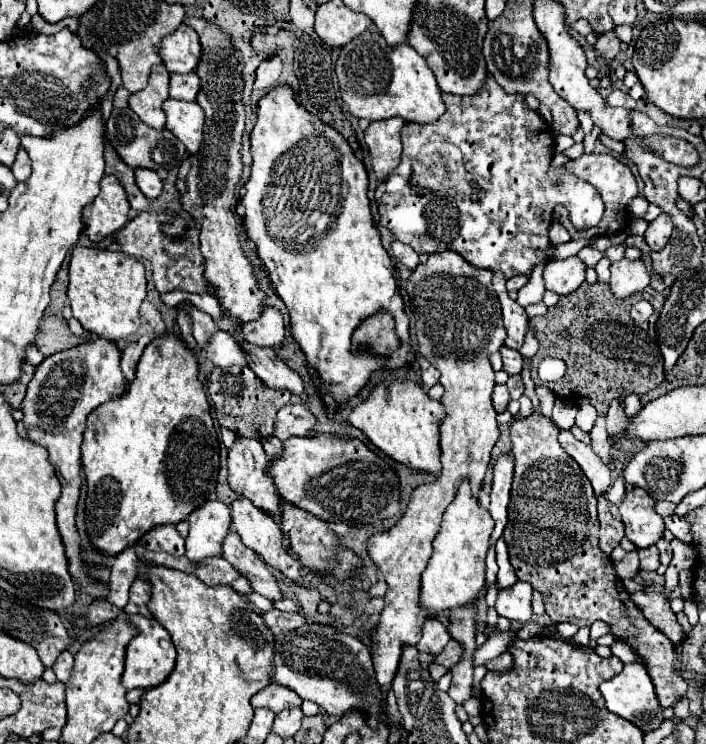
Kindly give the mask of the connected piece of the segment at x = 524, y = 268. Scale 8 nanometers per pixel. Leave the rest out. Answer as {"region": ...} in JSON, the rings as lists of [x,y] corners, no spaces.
{"region":[[[487,75],[487,79],[483,81],[483,87],[475,93],[475,95],[459,96],[449,93],[442,93],[442,98],[447,105],[447,111],[433,123],[407,123],[403,127],[401,139],[403,139],[403,157],[401,163],[397,165],[397,169],[393,169],[393,173],[387,177],[387,181],[383,181],[377,187],[377,203],[379,203],[379,213],[381,213],[381,225],[387,227],[399,241],[411,245],[417,253],[441,253],[441,251],[457,251],[461,257],[465,257],[465,261],[469,261],[473,267],[481,267],[481,269],[491,269],[491,271],[501,271],[505,273],[505,277],[515,277],[515,275],[531,275],[531,271],[539,265],[545,263],[549,259],[553,259],[553,245],[549,241],[549,227],[551,227],[551,215],[553,215],[553,207],[557,203],[561,203],[570,214],[572,223],[578,230],[585,230],[595,227],[602,219],[604,214],[604,203],[599,197],[599,193],[583,179],[567,173],[563,167],[551,167],[551,157],[553,157],[553,149],[555,149],[555,137],[551,127],[543,121],[543,117],[539,117],[537,111],[529,109],[525,103],[525,97],[519,93],[505,93],[505,89],[501,89],[497,85],[497,81],[493,81],[491,75]]]}

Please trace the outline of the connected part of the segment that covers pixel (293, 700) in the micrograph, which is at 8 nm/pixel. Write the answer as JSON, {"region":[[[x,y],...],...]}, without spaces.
{"region":[[[269,683],[265,689],[261,689],[253,699],[251,699],[251,705],[257,709],[257,707],[267,707],[271,709],[273,713],[281,713],[283,709],[289,709],[289,707],[299,707],[303,701],[295,697],[295,693],[291,689],[285,689],[283,685],[273,685]]]}

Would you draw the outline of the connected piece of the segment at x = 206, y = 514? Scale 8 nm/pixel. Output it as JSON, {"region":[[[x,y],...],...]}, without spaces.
{"region":[[[209,501],[189,515],[189,537],[185,557],[193,563],[201,563],[207,557],[221,555],[223,539],[231,529],[229,507],[221,501]]]}

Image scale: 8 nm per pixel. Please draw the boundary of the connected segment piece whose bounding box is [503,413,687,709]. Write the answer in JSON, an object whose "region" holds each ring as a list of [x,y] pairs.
{"region":[[[539,413],[527,419],[511,421],[511,453],[515,461],[515,475],[509,503],[509,525],[505,527],[503,539],[509,547],[509,561],[515,569],[515,575],[519,577],[519,581],[529,581],[535,591],[543,593],[545,613],[551,617],[551,621],[569,621],[577,627],[591,625],[593,621],[607,623],[611,627],[611,633],[619,641],[629,643],[639,661],[645,665],[655,685],[659,705],[663,709],[673,707],[687,691],[687,683],[683,681],[683,677],[673,671],[673,659],[677,655],[675,645],[643,617],[639,607],[631,601],[631,595],[625,591],[621,579],[615,575],[609,555],[599,549],[599,519],[595,493],[591,489],[589,479],[581,473],[581,467],[561,449],[557,437],[559,427]]]}

